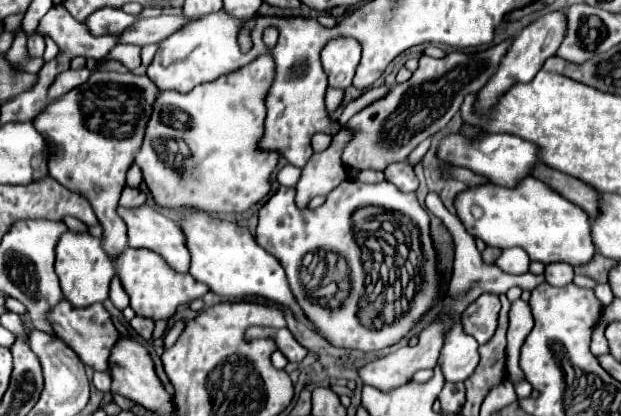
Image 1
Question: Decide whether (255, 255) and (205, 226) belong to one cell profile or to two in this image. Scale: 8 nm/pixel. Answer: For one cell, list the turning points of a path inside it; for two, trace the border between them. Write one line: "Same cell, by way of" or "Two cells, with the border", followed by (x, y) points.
Same cell, by way of (249, 254)

